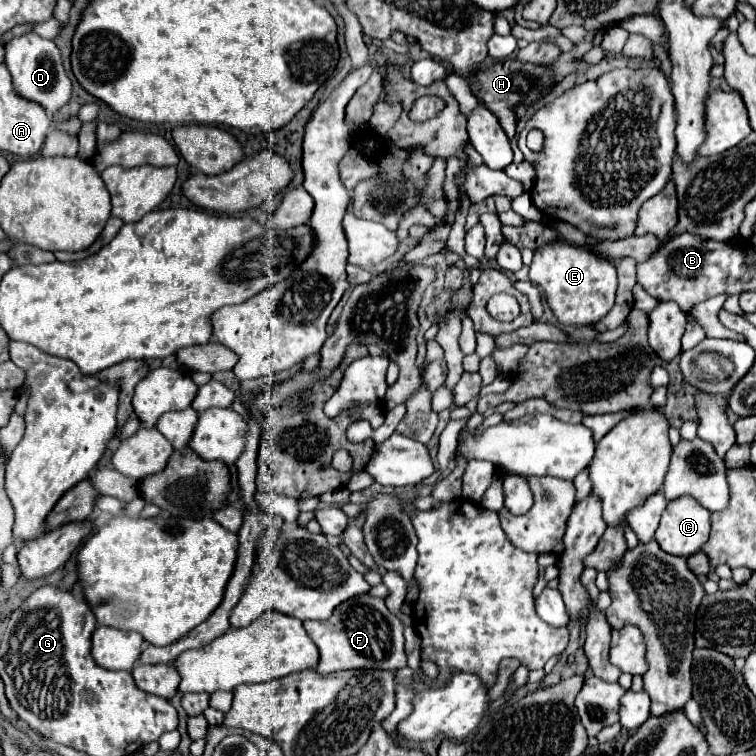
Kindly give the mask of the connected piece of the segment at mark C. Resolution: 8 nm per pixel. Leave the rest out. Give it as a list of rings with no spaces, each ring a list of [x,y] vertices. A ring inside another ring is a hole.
[[[685,495],[667,503],[655,539],[665,553],[689,557],[709,539],[709,529],[709,511]]]

